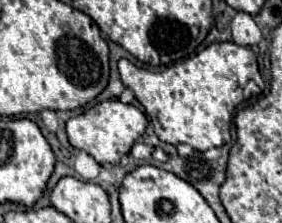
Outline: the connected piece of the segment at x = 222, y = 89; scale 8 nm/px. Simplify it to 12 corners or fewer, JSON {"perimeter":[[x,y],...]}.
{"perimeter":[[233,41],[162,71],[119,73],[161,141],[231,139],[237,105],[265,88]]}

